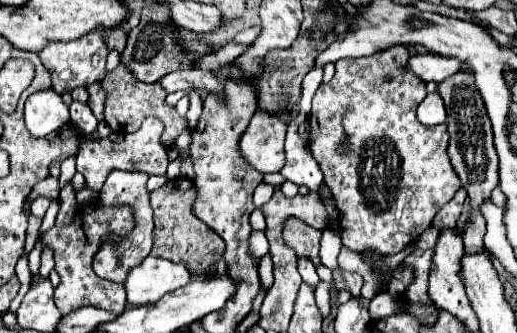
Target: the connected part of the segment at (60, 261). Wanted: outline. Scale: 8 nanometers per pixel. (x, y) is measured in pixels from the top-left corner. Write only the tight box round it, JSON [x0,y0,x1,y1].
[23,200,135,314]

